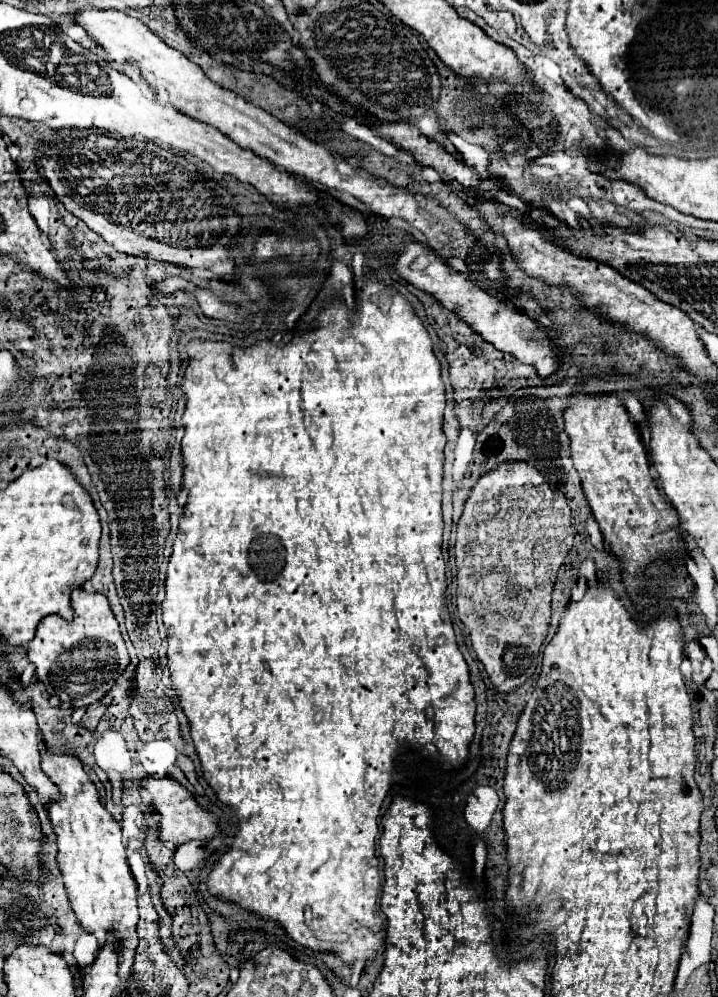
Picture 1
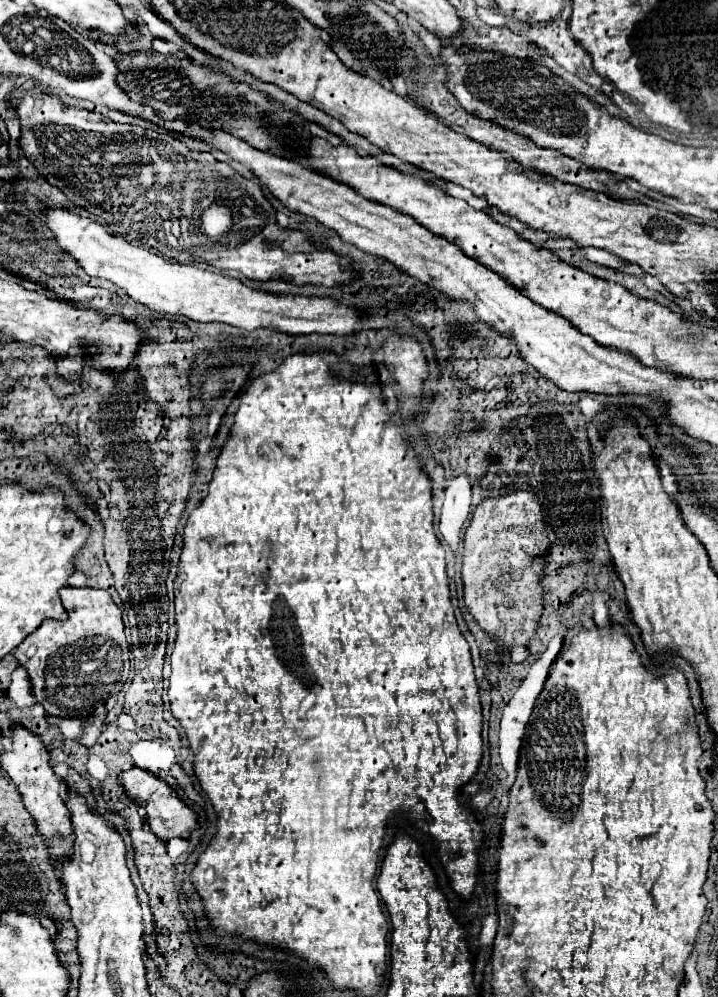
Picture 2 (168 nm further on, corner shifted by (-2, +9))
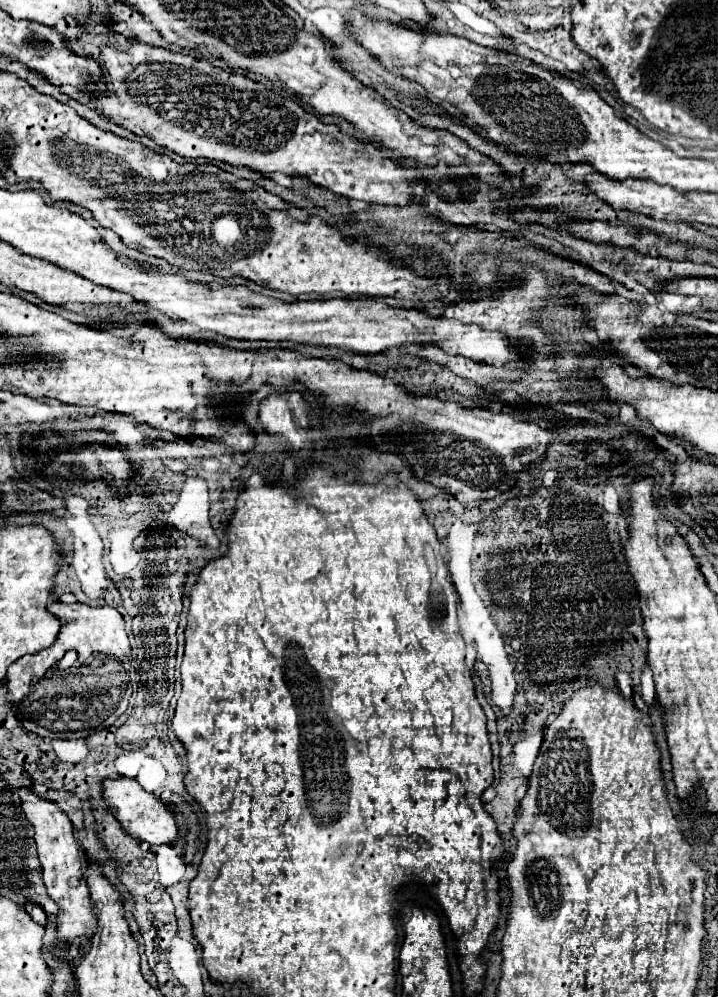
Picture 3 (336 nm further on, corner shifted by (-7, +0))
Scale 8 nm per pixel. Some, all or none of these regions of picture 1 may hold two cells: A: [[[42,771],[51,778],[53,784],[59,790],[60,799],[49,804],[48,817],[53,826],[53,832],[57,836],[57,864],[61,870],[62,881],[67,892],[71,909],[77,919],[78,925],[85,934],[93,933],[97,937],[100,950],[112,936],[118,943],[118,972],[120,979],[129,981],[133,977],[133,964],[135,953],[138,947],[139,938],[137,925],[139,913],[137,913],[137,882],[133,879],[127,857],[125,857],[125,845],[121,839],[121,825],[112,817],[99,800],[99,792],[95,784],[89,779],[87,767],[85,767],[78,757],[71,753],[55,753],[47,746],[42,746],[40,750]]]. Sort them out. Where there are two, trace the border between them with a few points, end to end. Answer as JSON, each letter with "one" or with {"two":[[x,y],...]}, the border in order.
{"A":"one"}

